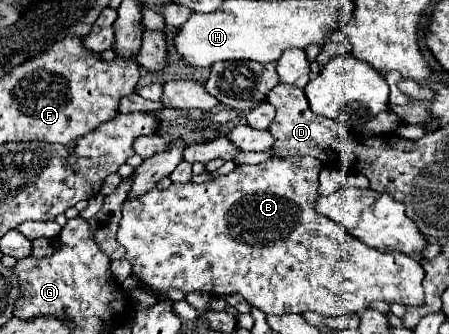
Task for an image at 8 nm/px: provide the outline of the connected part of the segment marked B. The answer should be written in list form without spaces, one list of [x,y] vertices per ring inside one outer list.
[[[291,156],[291,158],[271,158],[267,162],[261,162],[257,166],[237,166],[231,174],[227,176],[219,176],[211,182],[205,184],[171,184],[167,190],[157,190],[153,188],[151,192],[145,192],[143,196],[135,198],[135,200],[125,200],[123,202],[123,218],[119,222],[119,232],[117,232],[117,242],[127,250],[125,258],[133,264],[133,274],[137,274],[137,278],[155,294],[165,294],[169,288],[179,288],[183,292],[207,292],[207,294],[215,294],[215,296],[229,296],[233,292],[241,294],[251,306],[257,306],[261,312],[265,314],[287,314],[287,312],[319,312],[323,316],[341,316],[347,312],[365,312],[367,306],[373,300],[385,300],[385,302],[399,302],[403,306],[421,306],[423,304],[423,268],[417,260],[413,260],[411,256],[403,256],[399,252],[387,252],[387,250],[379,250],[379,248],[371,248],[367,244],[363,244],[361,240],[353,238],[351,234],[347,234],[343,230],[341,224],[335,224],[333,220],[321,216],[315,212],[315,198],[317,198],[317,188],[319,188],[319,172],[321,172],[323,164],[311,156]]]

